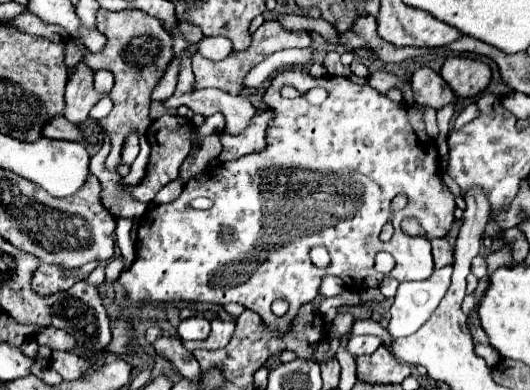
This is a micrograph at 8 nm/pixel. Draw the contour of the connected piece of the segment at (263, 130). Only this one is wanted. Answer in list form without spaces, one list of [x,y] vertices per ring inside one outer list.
[[[264,109],[260,111],[250,127],[246,131],[242,131],[240,135],[226,135],[224,131],[220,133],[220,139],[224,143],[224,149],[222,153],[218,155],[220,161],[232,161],[232,159],[238,159],[242,155],[248,155],[248,153],[256,153],[256,151],[262,151],[262,147],[266,147],[266,133],[268,133],[268,123],[272,121],[276,113],[272,109]]]

